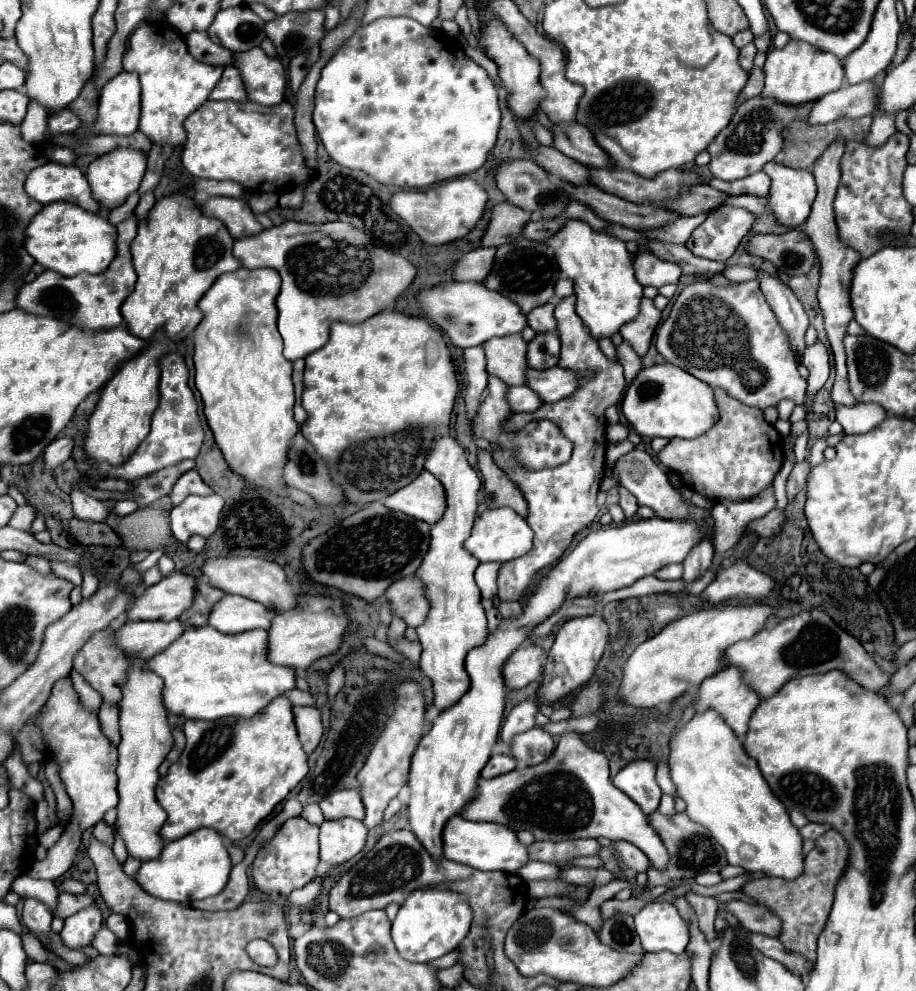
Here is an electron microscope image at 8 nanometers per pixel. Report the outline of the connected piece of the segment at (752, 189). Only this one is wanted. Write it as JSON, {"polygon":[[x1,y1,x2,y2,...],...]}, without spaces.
{"polygon":[[756,172,752,176,746,176,742,180,734,180,734,182,722,182,722,180,708,180,708,186,712,186,718,192,724,194,750,194,750,196,762,196,766,198,770,194,770,178,764,172]]}

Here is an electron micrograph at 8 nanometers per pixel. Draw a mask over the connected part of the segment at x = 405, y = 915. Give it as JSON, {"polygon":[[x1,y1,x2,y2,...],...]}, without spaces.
{"polygon":[[442,888,416,890,406,900,406,904,400,906,396,920,392,922,392,938,398,954,404,960,430,962,434,958,440,958,456,950,456,946,468,934,470,922,472,922,472,910,468,908,468,902,462,900,460,894]]}

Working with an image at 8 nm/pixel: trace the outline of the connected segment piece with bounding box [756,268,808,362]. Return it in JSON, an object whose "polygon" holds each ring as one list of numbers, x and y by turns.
{"polygon":[[758,268,758,284,762,294,766,296,766,302,770,304,770,308,774,310,774,314,778,316,782,328,786,330,792,350,796,352,798,362,802,360,802,352,806,348,804,344,804,334,808,328,808,316,800,304,800,300,794,296,794,292,782,284,778,278,770,276,766,270]]}

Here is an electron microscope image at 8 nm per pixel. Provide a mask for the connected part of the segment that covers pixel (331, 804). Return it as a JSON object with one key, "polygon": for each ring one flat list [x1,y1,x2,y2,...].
{"polygon":[[356,788,326,796,320,802,320,808,326,820,338,820,338,818,362,820,364,818,364,806,360,804,360,794,356,792]]}

